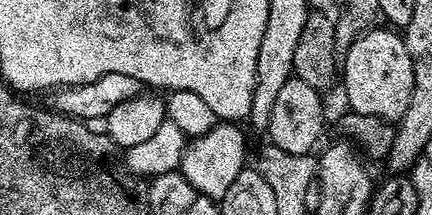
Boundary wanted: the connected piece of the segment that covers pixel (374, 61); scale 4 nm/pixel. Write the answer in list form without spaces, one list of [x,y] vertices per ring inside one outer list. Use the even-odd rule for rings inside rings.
[[[376,26],[368,30],[353,42],[342,59],[341,84],[342,80],[350,111],[375,115],[390,122],[399,121],[413,94],[413,60],[406,39],[387,26]]]

